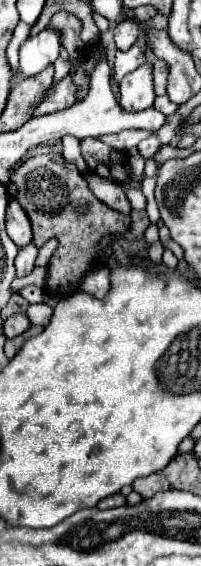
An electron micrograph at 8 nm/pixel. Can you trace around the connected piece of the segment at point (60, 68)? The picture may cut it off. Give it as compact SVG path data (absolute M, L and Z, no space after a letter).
M61 49L61 55L53 65L55 65L55 79L53 79L53 87L55 87L55 83L59 83L59 79L69 75L69 55L65 49Z

